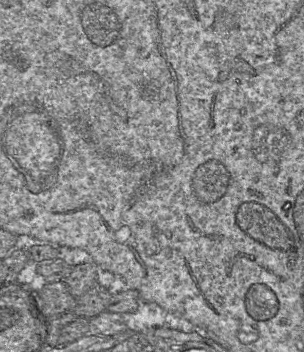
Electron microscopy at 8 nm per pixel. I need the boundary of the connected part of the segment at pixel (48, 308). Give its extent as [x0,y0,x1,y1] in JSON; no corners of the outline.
[35,281,76,323]

